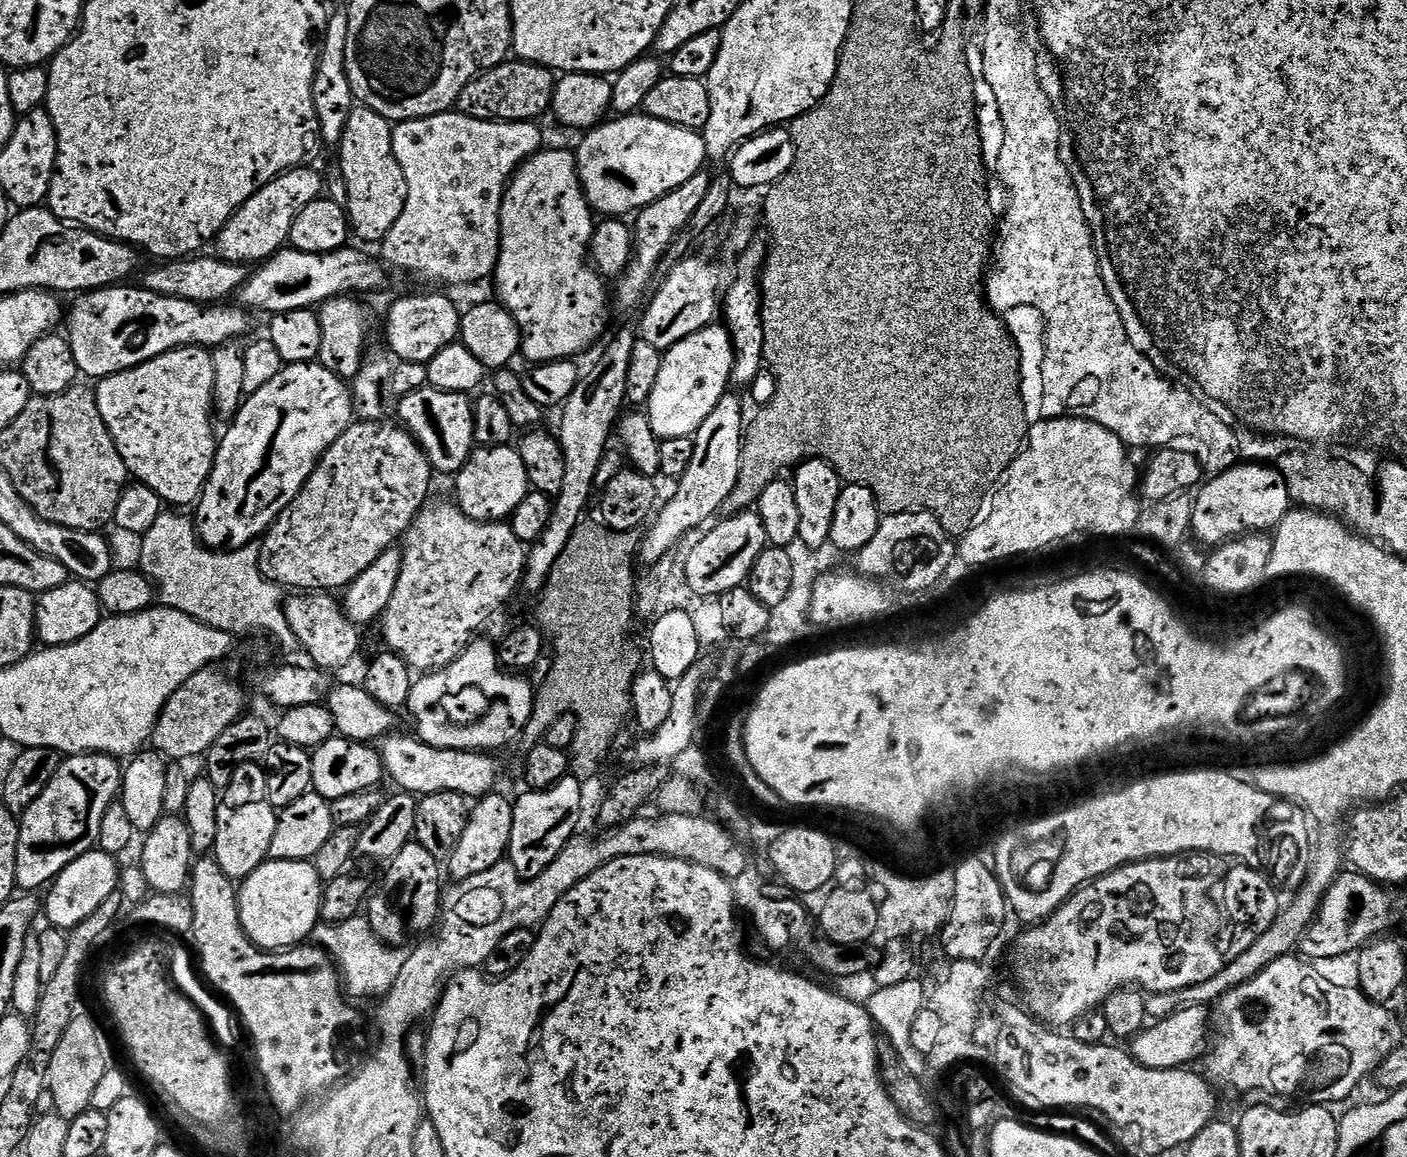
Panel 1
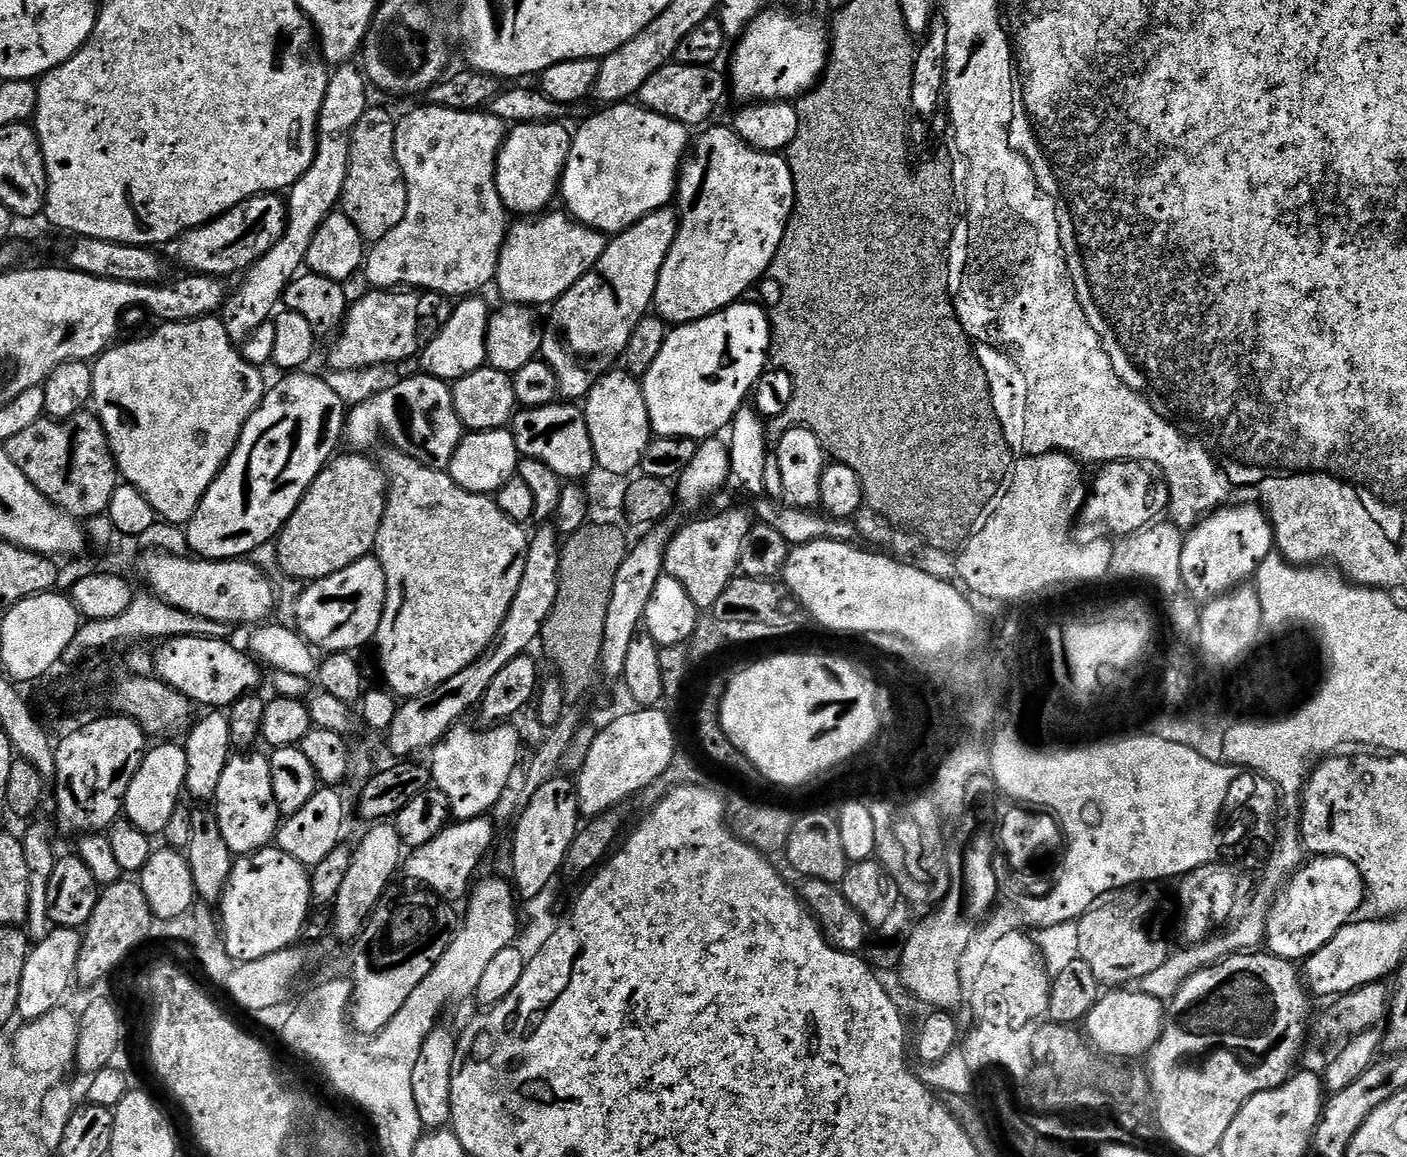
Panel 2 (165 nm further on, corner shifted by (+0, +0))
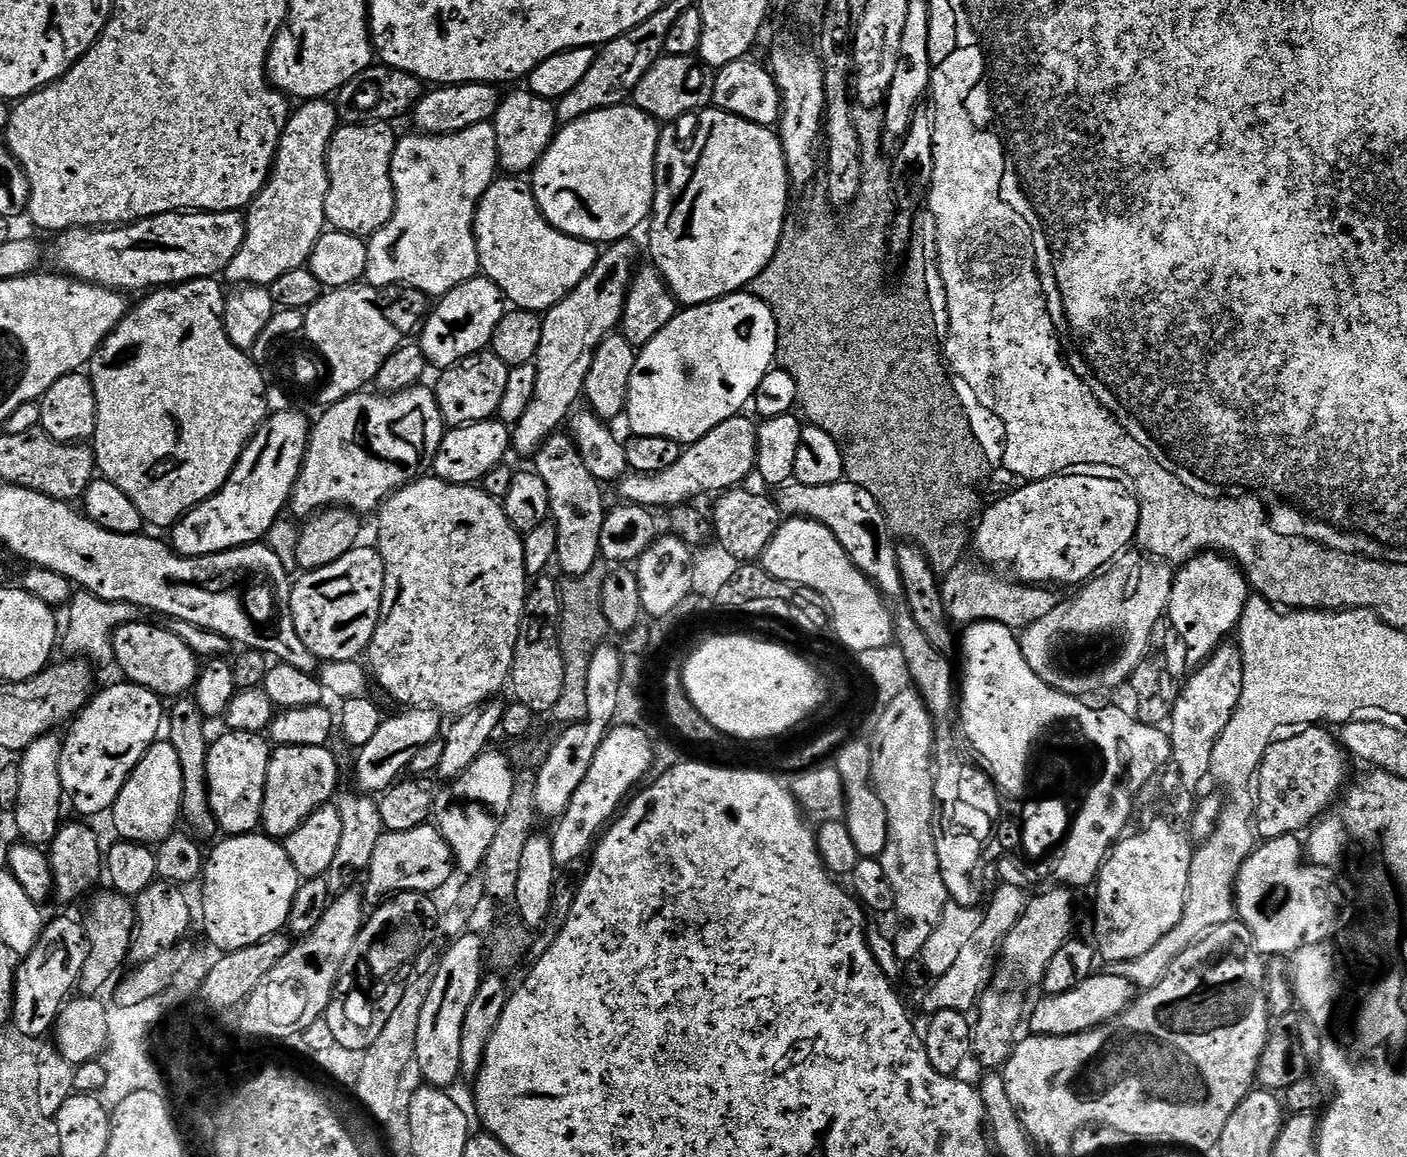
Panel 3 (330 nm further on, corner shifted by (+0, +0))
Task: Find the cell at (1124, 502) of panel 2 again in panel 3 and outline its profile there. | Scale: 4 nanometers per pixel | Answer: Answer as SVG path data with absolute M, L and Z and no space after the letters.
M1061 474L1034 480L1020 486L1024 488L1017 492L994 501L989 508L987 505L974 528L974 548L988 563L985 565L997 569L1012 568L1011 575L1017 581L1033 586L1080 586L1107 569L1136 539L1141 501L1135 491L1120 480L1111 480L1108 476L1080 475L1084 474Z

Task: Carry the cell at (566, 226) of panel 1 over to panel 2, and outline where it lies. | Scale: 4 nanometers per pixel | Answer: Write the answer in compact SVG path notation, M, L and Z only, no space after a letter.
M560 122L517 124L505 135L496 159L496 185L509 213L517 212L517 217L532 218L543 213L552 199L557 199L573 137L573 133L567 132L562 125Z

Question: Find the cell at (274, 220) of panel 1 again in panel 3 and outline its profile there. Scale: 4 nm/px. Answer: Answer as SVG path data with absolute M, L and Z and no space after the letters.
M199 210L167 212L123 226L69 228L55 237L56 264L63 275L73 280L101 284L125 294L139 288L159 290L188 280L219 277L244 249L249 231L249 221L239 211Z

